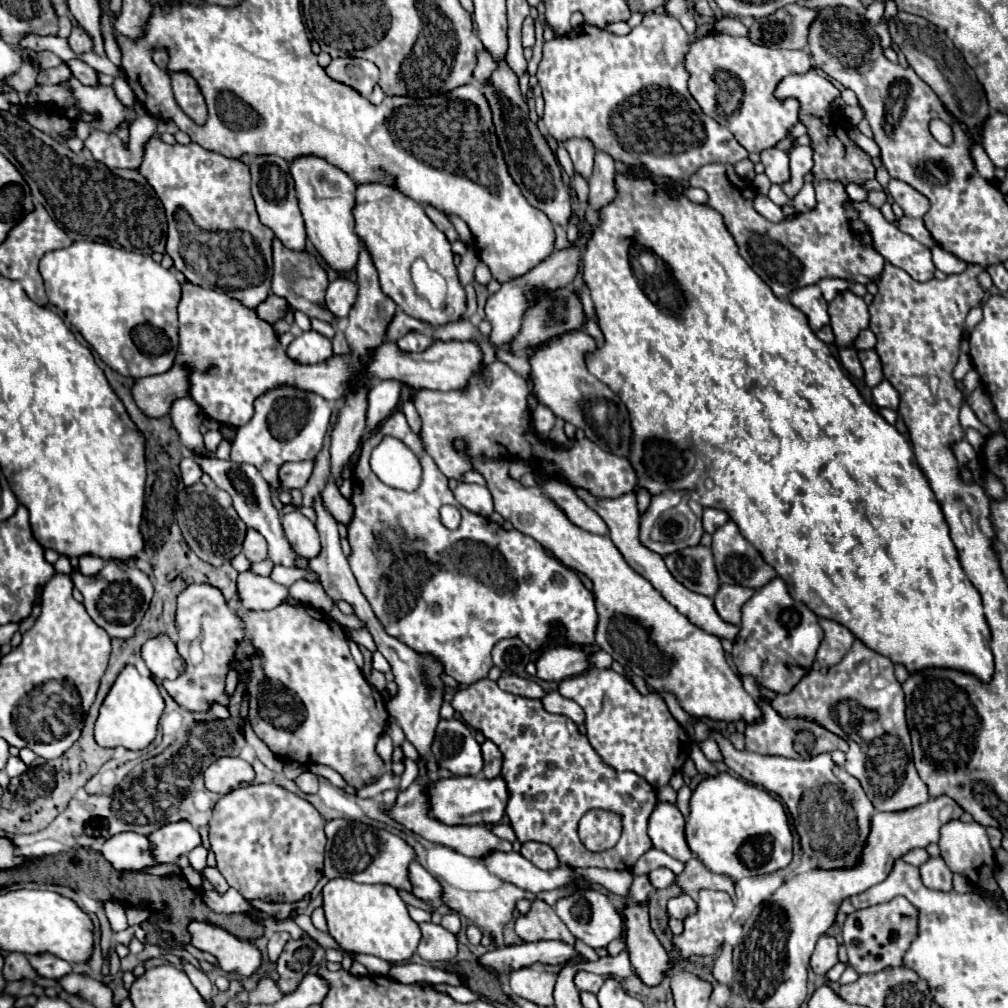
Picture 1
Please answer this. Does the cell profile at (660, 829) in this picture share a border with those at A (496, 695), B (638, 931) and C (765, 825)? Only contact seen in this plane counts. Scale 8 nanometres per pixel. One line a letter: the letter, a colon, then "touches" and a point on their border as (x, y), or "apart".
A: touches (647, 824)
B: apart
C: touches (685, 839)

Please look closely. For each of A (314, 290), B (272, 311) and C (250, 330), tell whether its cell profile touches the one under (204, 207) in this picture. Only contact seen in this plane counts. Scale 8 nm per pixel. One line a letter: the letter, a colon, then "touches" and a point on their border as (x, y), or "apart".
A: touches (272, 264)
B: touches (263, 301)
C: touches (221, 291)

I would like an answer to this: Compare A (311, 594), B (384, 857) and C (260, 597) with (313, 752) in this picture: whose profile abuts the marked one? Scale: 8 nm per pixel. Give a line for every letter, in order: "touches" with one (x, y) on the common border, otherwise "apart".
A: touches (311, 606)
B: apart
C: touches (266, 609)

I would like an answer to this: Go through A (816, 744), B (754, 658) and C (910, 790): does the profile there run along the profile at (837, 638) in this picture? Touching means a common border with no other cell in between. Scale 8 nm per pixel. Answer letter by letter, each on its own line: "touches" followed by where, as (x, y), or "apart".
A: apart
B: touches (820, 641)
C: touches (844, 655)

